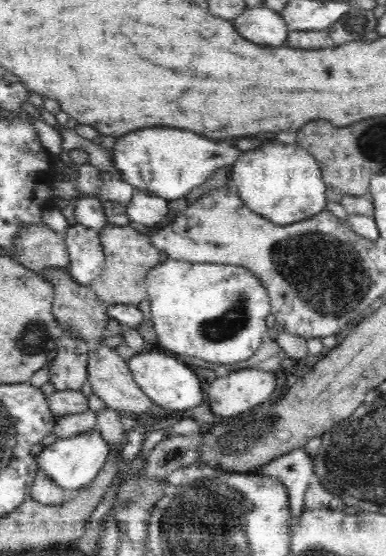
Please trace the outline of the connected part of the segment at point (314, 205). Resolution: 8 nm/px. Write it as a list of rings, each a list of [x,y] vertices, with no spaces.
[[[274,142],[274,144],[260,145],[256,150],[244,152],[240,160],[230,168],[231,175],[227,186],[232,187],[240,195],[240,199],[250,210],[276,224],[287,225],[309,219],[322,212],[329,201],[326,194],[328,186],[323,180],[323,175],[320,174],[320,166],[306,150],[298,148],[296,144]]]

